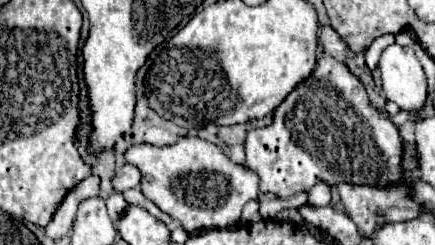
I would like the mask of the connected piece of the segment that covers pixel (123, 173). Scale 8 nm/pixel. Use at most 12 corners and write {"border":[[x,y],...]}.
{"border":[[130,164],[118,168],[112,178],[116,192],[136,188],[140,184],[138,168]]}

